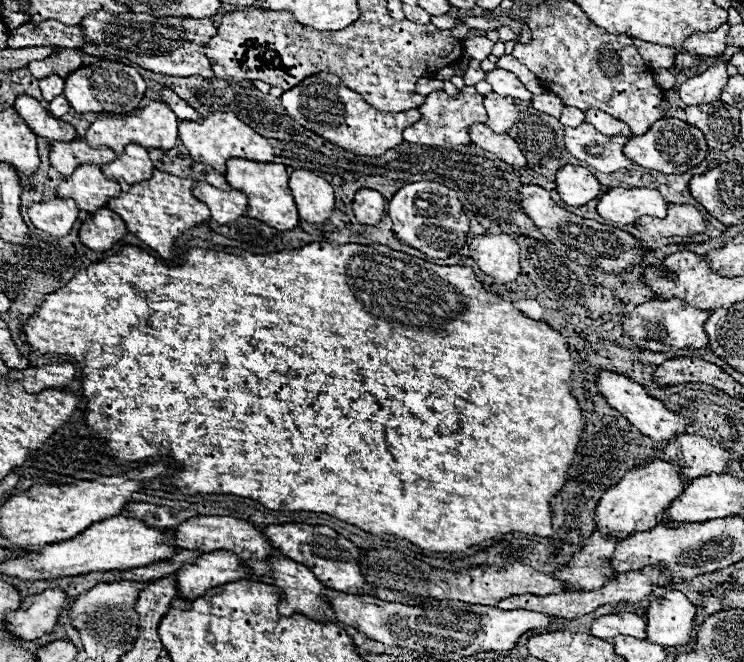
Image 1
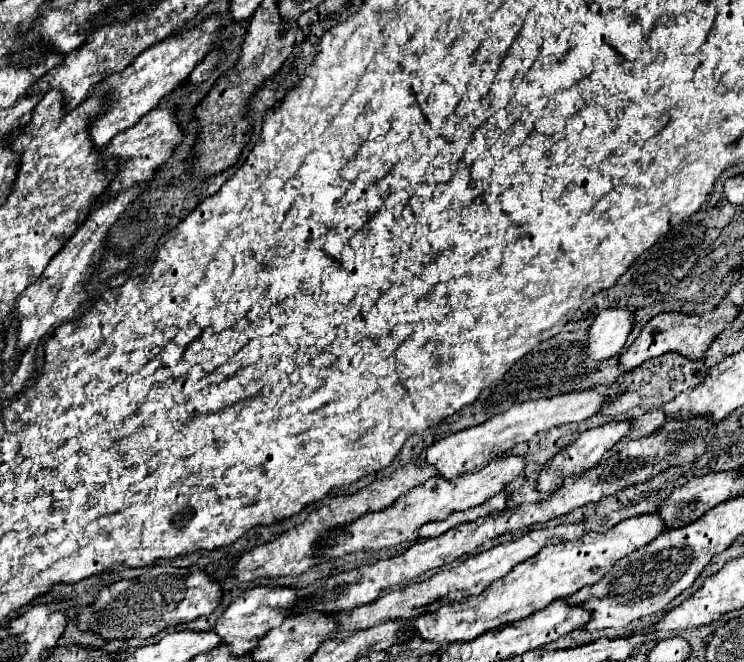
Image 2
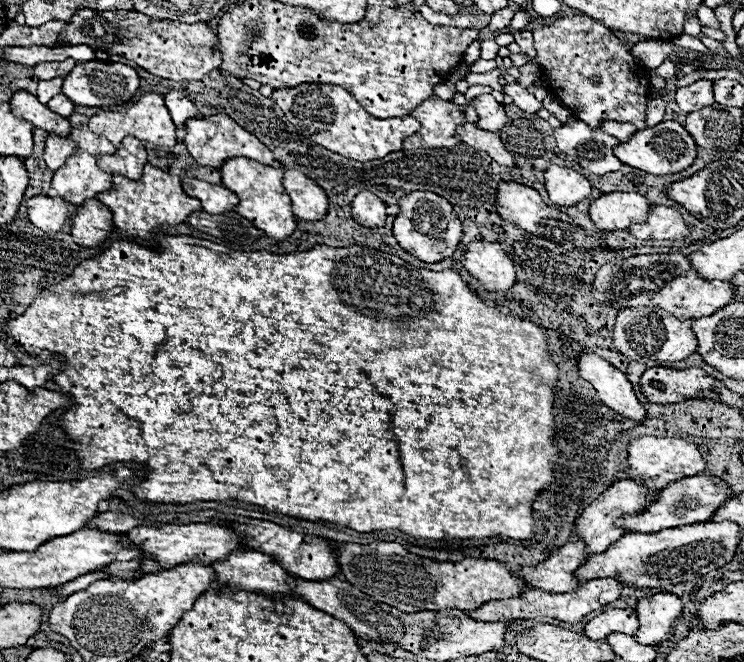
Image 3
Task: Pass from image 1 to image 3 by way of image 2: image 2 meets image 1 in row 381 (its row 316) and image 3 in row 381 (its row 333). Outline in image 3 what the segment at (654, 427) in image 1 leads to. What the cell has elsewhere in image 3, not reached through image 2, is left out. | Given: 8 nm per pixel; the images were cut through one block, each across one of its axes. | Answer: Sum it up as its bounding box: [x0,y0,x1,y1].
[578,352,646,422]

